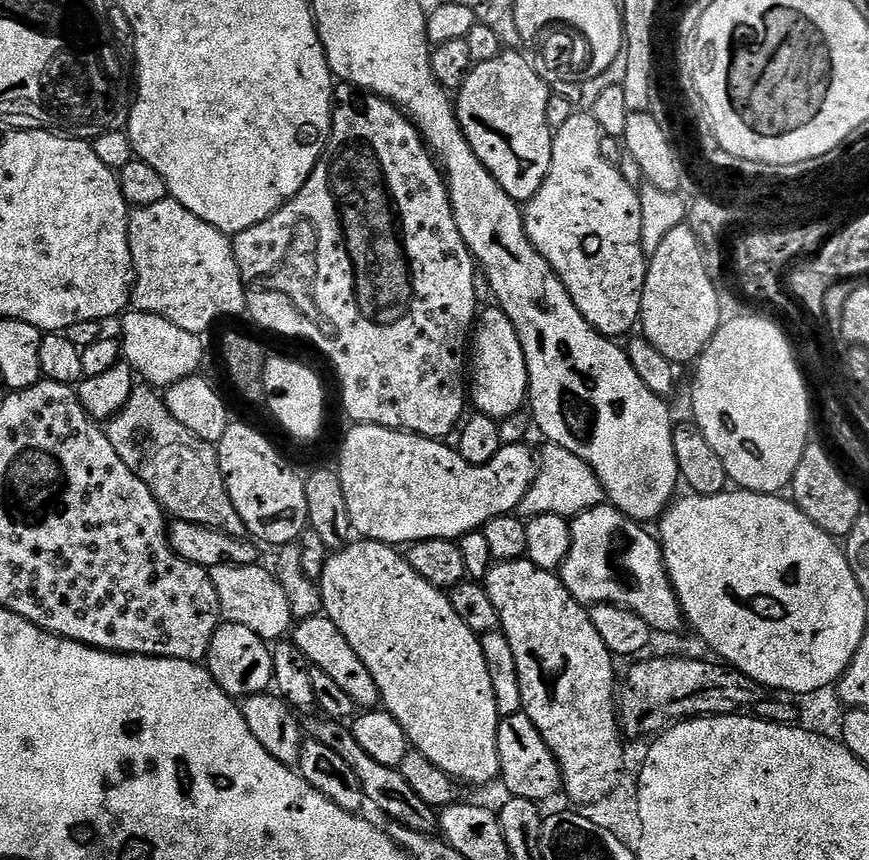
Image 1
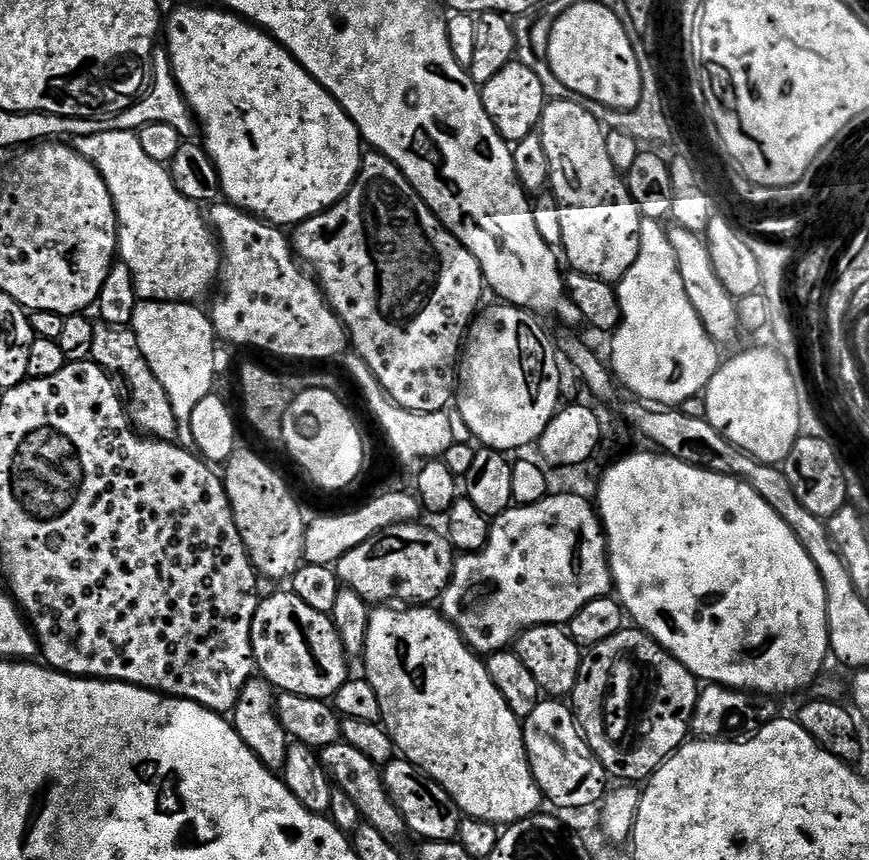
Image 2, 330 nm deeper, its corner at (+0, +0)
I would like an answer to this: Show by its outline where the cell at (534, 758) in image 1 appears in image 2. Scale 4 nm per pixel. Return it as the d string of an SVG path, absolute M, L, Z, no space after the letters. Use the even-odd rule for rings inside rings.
M556 698L541 699L540 705L532 711L523 721L524 745L528 761L532 767L534 778L538 782L543 799L552 804L557 804L560 810L565 808L581 808L591 804L599 805L606 795L604 780L606 773L600 760L592 752L592 747L584 740L584 735L580 733L580 726L576 722L575 715L567 703Z

